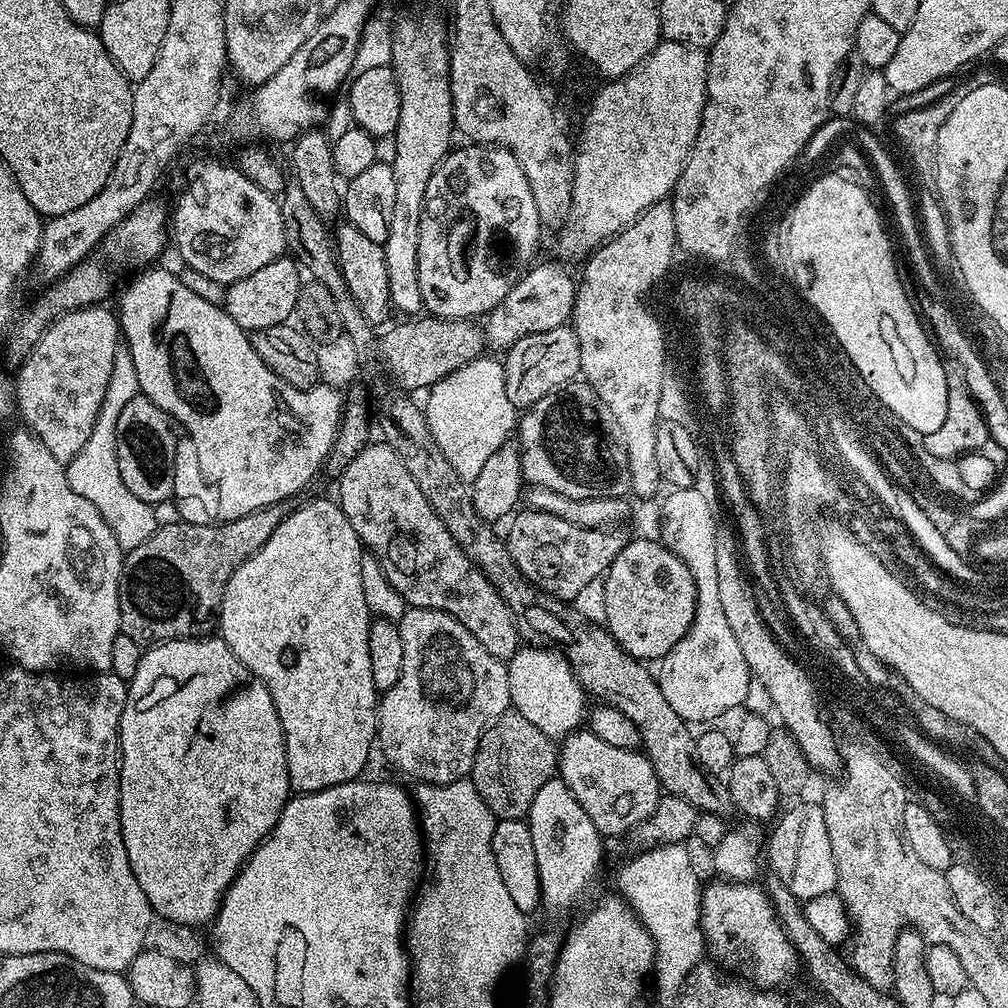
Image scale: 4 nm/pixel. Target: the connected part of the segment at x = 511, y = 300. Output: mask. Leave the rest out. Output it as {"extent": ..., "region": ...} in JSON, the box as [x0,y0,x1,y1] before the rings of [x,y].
{"extent":[483,263,577,354],"region":[[[533,263],[532,267],[517,280],[516,285],[510,290],[510,294],[506,294],[506,298],[501,304],[489,312],[483,321],[484,342],[489,349],[500,352],[496,354],[507,353],[509,348],[513,348],[519,340],[526,338],[530,334],[542,334],[546,330],[554,330],[555,328],[563,328],[571,321],[572,306],[576,301],[577,281],[572,280],[572,276],[560,264],[540,264]]]}

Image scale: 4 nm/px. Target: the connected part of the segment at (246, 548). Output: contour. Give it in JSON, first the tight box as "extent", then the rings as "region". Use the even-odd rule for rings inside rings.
{"extent":[120,503,286,646],"region":[[[283,503],[254,510],[225,524],[162,525],[142,546],[127,549],[120,571],[120,630],[142,646],[166,640],[191,640],[211,633],[230,574],[278,530],[286,515]]]}

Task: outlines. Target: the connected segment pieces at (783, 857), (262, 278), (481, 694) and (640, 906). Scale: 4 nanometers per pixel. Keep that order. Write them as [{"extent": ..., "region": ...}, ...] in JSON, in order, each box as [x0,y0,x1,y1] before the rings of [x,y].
[{"extent":[766,803,838,901],"region":[[[819,803],[796,804],[776,824],[772,837],[766,840],[766,860],[772,863],[771,871],[800,901],[818,898],[818,894],[836,892],[838,870],[830,850],[830,834],[826,834],[824,809]]]},{"extent":[222,258,302,334],"region":[[[281,258],[270,262],[270,266],[262,266],[262,270],[254,270],[246,278],[227,285],[222,307],[249,334],[266,326],[278,326],[295,313],[301,283],[302,272],[295,259]]]},{"extent":[376,607,512,784],"region":[[[409,607],[405,611],[404,617],[398,623],[400,625],[400,633],[402,634],[402,672],[398,680],[394,682],[394,686],[390,686],[390,690],[383,692],[378,700],[378,707],[376,709],[376,740],[378,741],[378,748],[384,751],[385,758],[398,771],[405,772],[408,776],[413,776],[416,782],[449,784],[455,780],[463,780],[471,773],[474,766],[474,758],[478,750],[480,735],[502,713],[509,711],[512,699],[510,698],[507,663],[494,658],[494,654],[490,654],[490,650],[486,650],[486,646],[482,646],[482,642],[478,642],[478,638],[474,638],[474,634],[470,634],[470,630],[466,630],[466,626],[462,626],[462,622],[458,622],[445,612],[439,612],[433,608]]]},{"extent":[619,843,706,1006],"region":[[[683,843],[658,844],[654,848],[637,851],[637,856],[620,872],[619,895],[627,900],[628,905],[636,911],[636,916],[646,926],[650,938],[656,947],[656,996],[668,1006],[675,1005],[684,988],[686,978],[694,966],[698,966],[706,956],[706,941],[700,925],[700,894],[702,880],[696,877],[696,868],[692,865],[692,856],[684,849]]]}]

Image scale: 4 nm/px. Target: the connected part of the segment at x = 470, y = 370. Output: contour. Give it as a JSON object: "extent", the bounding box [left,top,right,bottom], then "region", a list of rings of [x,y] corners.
{"extent":[426,359,518,480],"region":[[[499,359],[472,360],[432,385],[427,396],[426,415],[434,442],[463,480],[476,480],[490,454],[509,443],[508,435],[513,435],[518,424],[518,410],[506,398],[503,363]]]}

